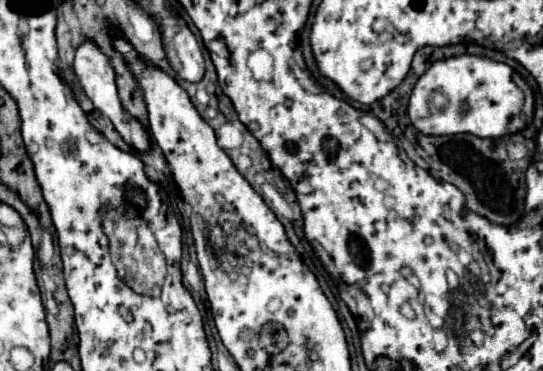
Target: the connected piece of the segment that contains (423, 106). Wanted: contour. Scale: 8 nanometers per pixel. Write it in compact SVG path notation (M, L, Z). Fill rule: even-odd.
M461 55L435 61L423 77L419 77L411 99L409 119L425 135L457 135L471 133L477 137L505 137L507 123L519 115L523 107L523 91L511 79L513 69L487 57Z

